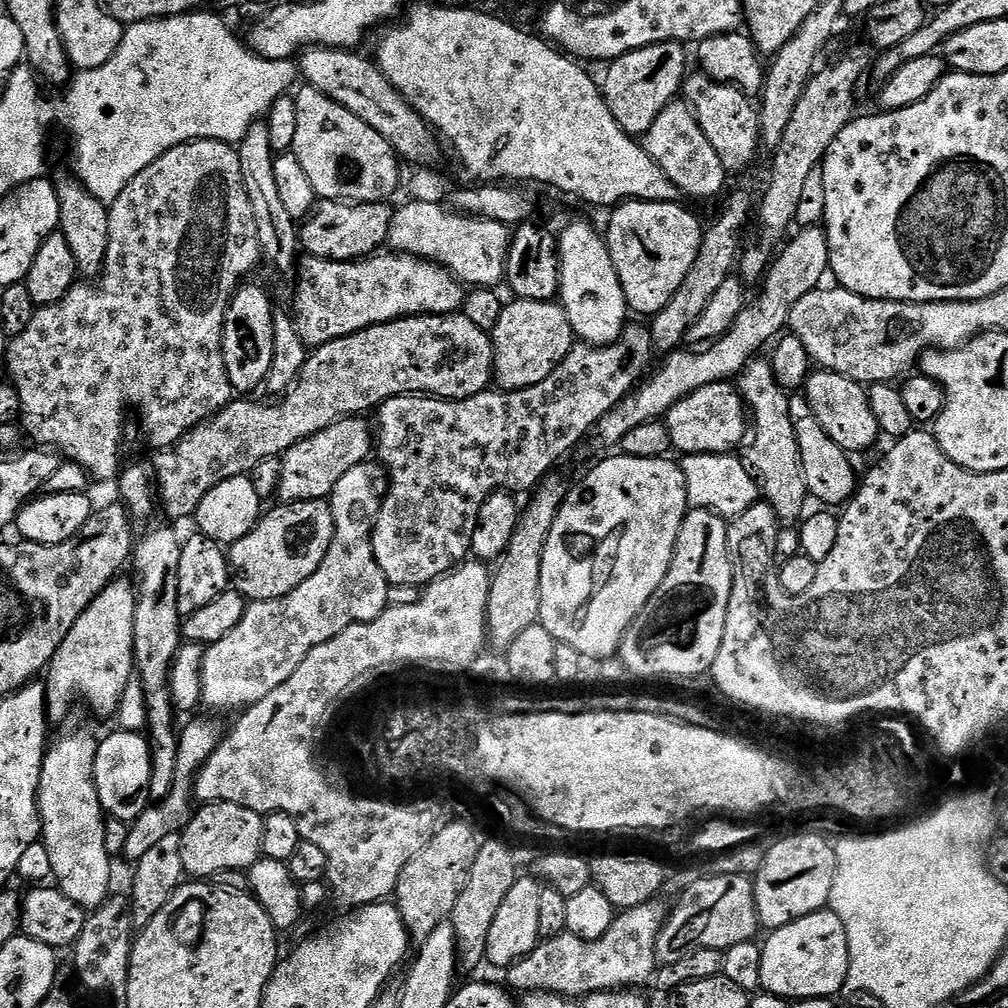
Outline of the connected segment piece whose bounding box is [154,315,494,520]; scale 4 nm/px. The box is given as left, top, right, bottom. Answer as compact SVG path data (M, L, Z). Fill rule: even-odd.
M409 316L403 320L392 320L389 324L376 324L372 328L357 332L355 336L326 342L309 355L302 366L300 377L286 394L277 399L280 400L277 404L259 404L252 400L256 398L233 399L218 414L186 433L177 444L157 451L154 484L158 489L159 507L161 504L165 514L172 520L195 517L198 502L202 502L204 495L214 490L218 482L226 482L226 478L249 475L260 460L268 456L283 457L300 440L326 430L339 420L364 414L360 412L371 413L379 409L383 401L395 396L423 394L441 400L469 400L489 391L493 380L492 337L474 326L474 322L463 318Z

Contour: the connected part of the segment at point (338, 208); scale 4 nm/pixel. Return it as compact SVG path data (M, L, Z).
M320 200L299 225L300 248L309 256L327 260L362 260L379 253L390 234L394 211L390 205L388 202L353 204Z

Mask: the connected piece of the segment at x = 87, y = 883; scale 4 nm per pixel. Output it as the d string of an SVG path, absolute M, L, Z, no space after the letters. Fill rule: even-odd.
M76 728L61 740L53 739L44 753L38 786L42 843L48 851L55 887L85 910L93 910L107 900L112 891L112 860L104 845L106 813L100 806L95 784L97 737Z

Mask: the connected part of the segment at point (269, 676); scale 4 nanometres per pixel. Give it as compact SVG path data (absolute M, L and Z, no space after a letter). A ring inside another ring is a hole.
M365 462L354 466L346 470L342 478L338 478L330 497L332 541L326 558L322 558L322 566L318 566L318 570L314 570L314 574L306 578L302 586L290 590L290 594L277 600L257 600L249 603L240 621L230 632L204 648L204 661L200 663L202 678L200 698L204 708L217 708L218 711L224 712L227 708L243 710L256 704L262 698L266 698L266 694L278 690L278 686L282 686L282 682L286 682L286 678L290 678L290 674L298 670L302 658L306 658L306 654L310 654L314 646L330 642L334 634L342 634L342 630L350 626L378 618L378 614L382 614L385 608L389 607L386 598L389 583L372 553L372 525L385 491L382 468L376 462Z

